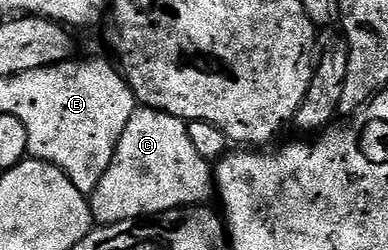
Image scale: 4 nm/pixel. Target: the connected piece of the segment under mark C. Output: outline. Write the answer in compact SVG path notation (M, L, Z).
M141 106L130 117L118 141L118 149L110 161L110 169L106 169L102 181L98 181L98 185L90 192L90 202L93 218L99 224L108 226L124 220L140 219L166 211L204 205L209 202L208 198L211 195L213 198L214 167L194 147L194 141L190 139L188 132L188 123L165 111Z

